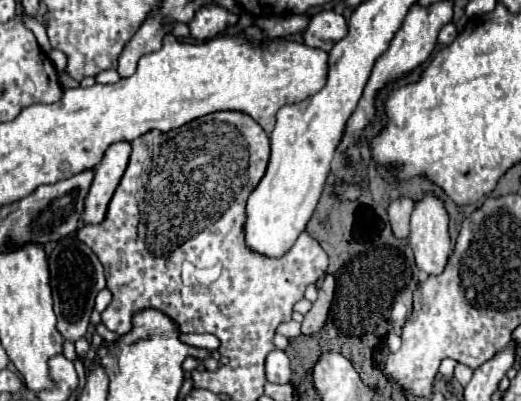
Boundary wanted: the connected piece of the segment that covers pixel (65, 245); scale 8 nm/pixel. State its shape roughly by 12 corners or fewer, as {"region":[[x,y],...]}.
{"region":[[76,234],[52,250],[56,328],[76,342],[106,286],[102,264]]}

